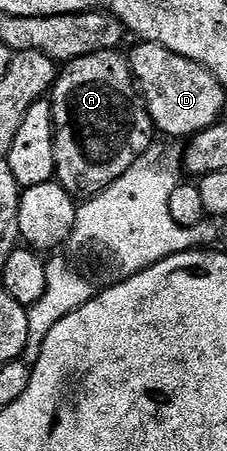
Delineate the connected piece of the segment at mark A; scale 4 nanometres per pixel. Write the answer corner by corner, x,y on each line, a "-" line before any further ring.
114,49
70,59
58,74
57,82
53,84
51,102
55,179
69,195
77,197
81,194
82,200
91,199
99,192
106,191
152,148
149,146
153,143
155,128
145,108
145,102
141,100
141,92
137,90
137,82
133,79
128,58
124,54
120,55
121,53

